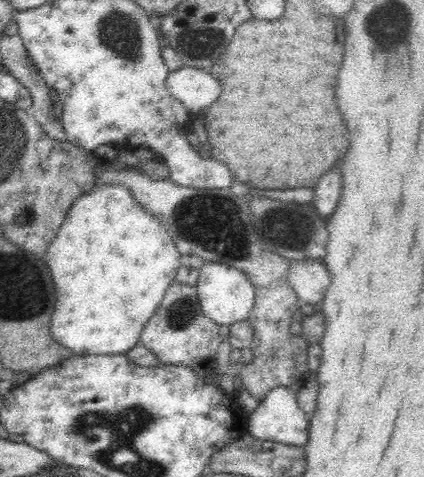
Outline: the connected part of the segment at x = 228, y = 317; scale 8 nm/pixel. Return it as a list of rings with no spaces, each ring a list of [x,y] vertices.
[[[204,263],[199,268],[195,288],[202,312],[219,325],[234,324],[248,319],[255,301],[253,284],[237,268],[220,263]]]

